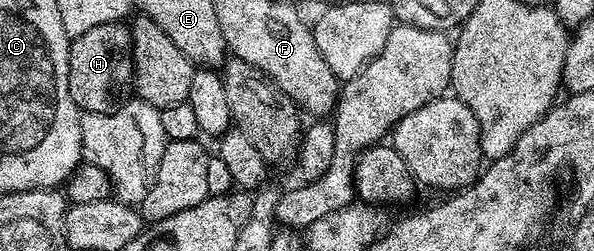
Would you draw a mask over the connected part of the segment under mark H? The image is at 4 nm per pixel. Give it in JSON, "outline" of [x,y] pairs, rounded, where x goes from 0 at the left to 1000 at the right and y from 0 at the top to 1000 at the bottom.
{"outline":[[[210,88],[153,104],[145,124],[130,127],[118,159],[114,371],[133,446],[187,438],[195,410],[192,375],[197,371],[199,343],[221,327],[224,279],[219,116]]]}

